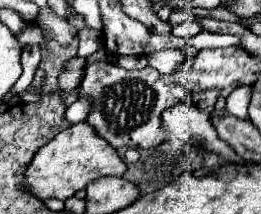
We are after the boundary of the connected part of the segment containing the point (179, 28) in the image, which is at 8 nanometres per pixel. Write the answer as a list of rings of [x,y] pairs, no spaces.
[[[186,20],[186,22],[182,22],[182,24],[176,24],[176,26],[172,28],[172,32],[174,32],[176,36],[182,36],[182,38],[190,40],[190,38],[194,38],[194,36],[200,32],[200,24],[194,22],[194,20]]]

